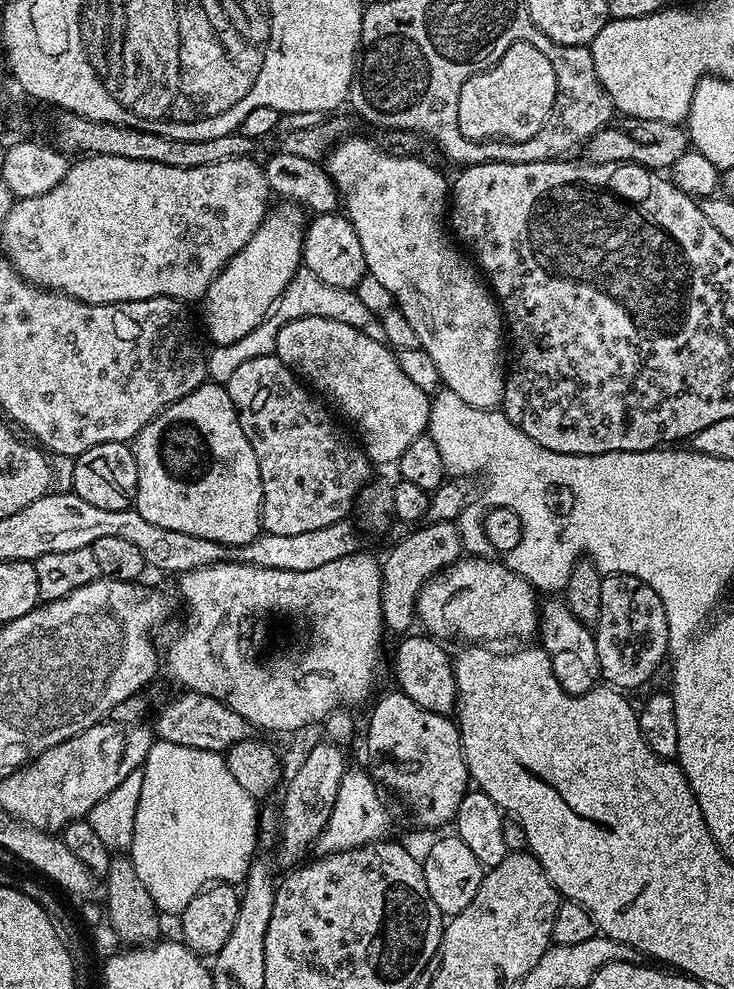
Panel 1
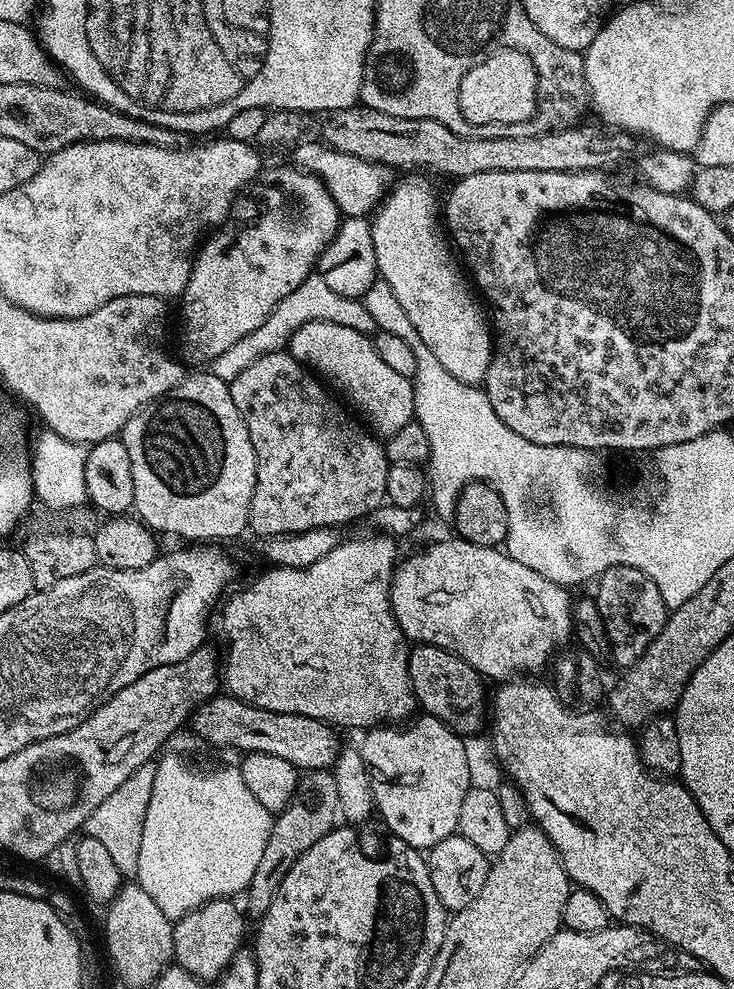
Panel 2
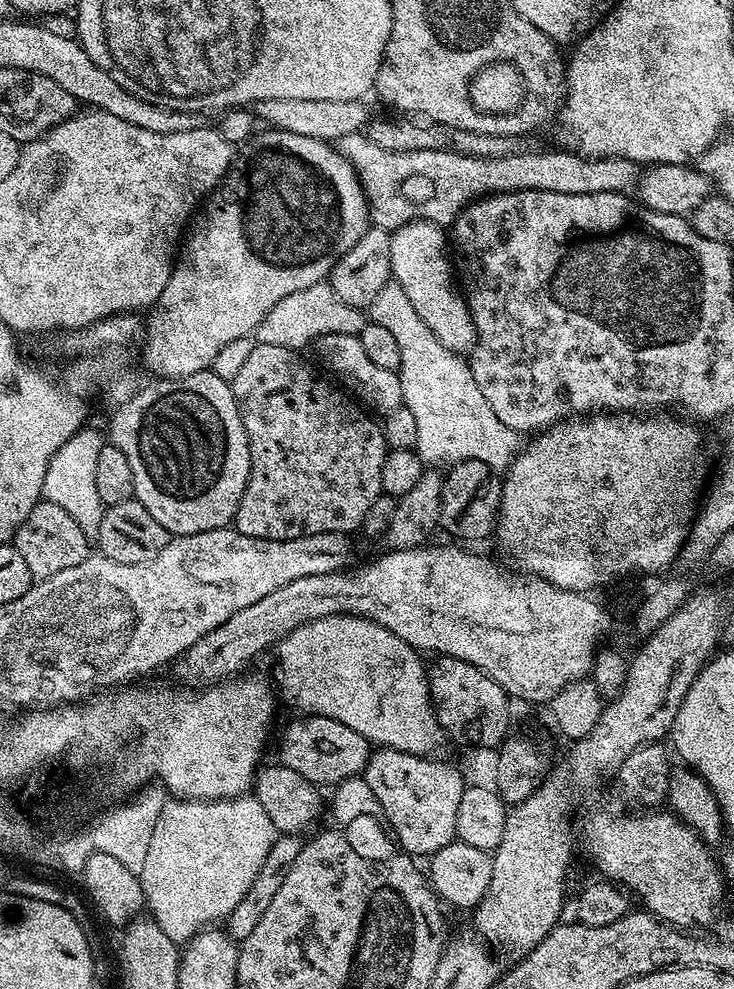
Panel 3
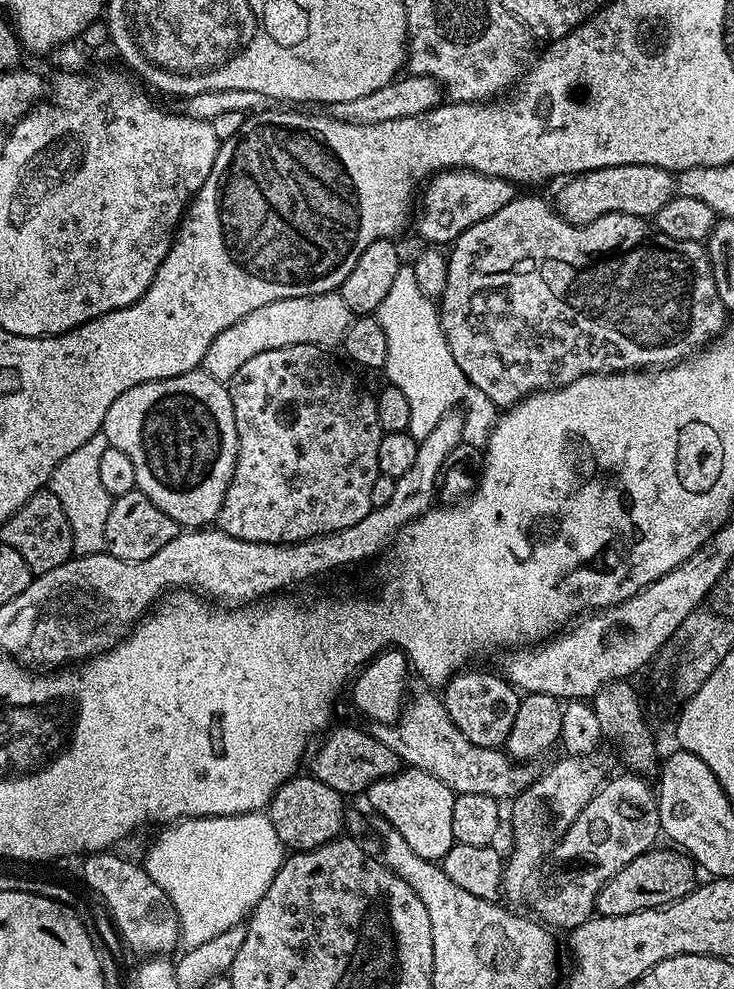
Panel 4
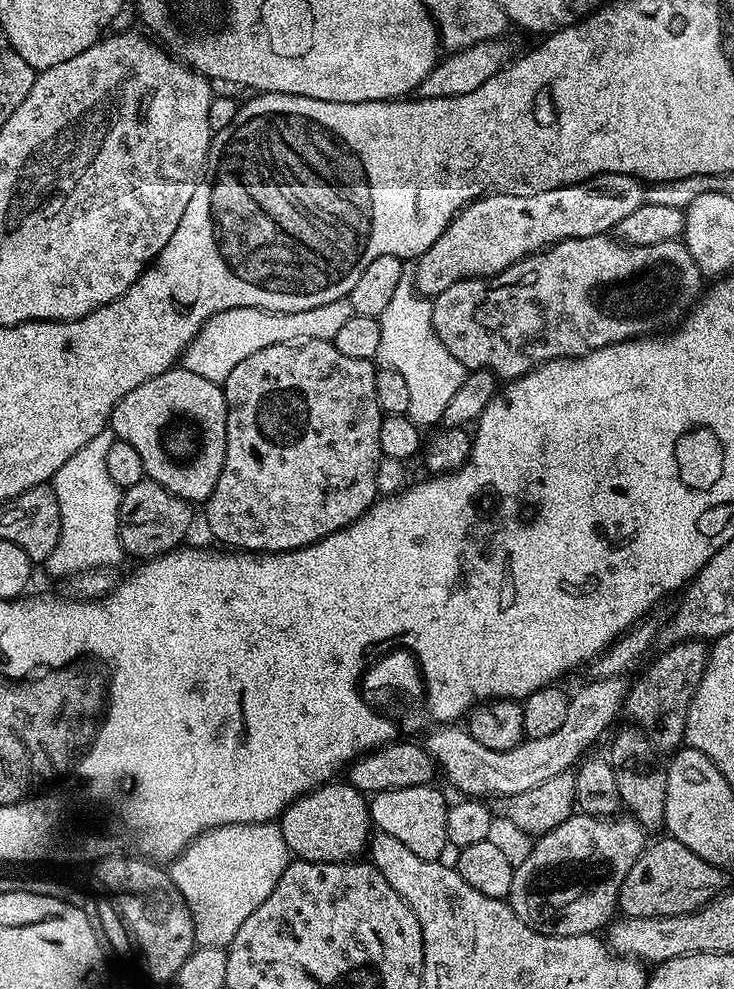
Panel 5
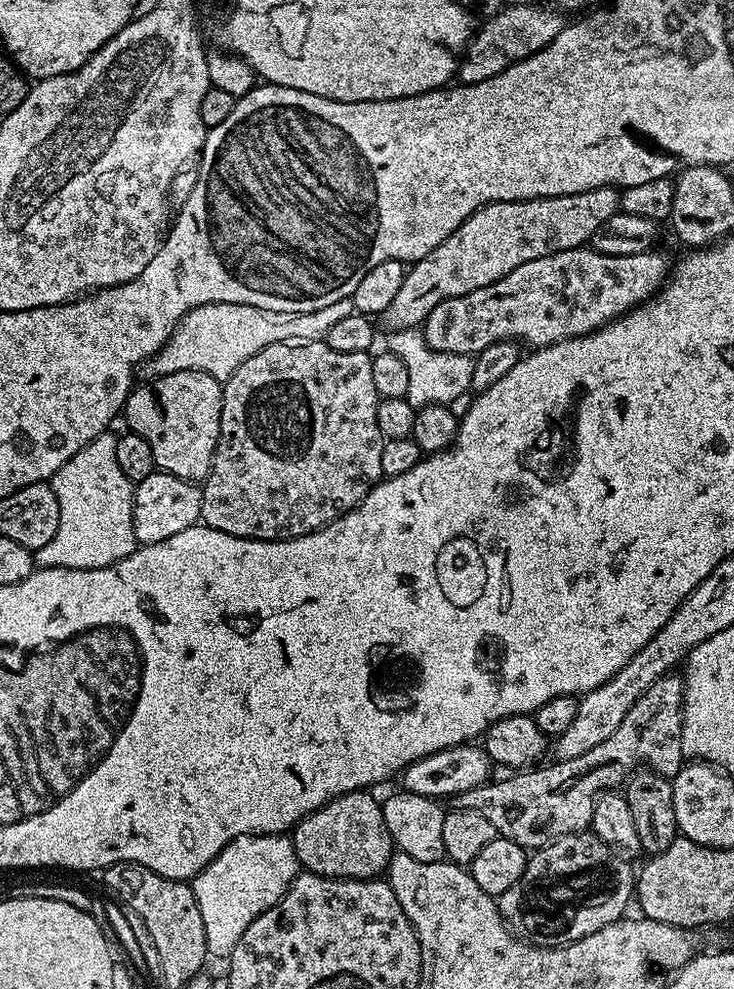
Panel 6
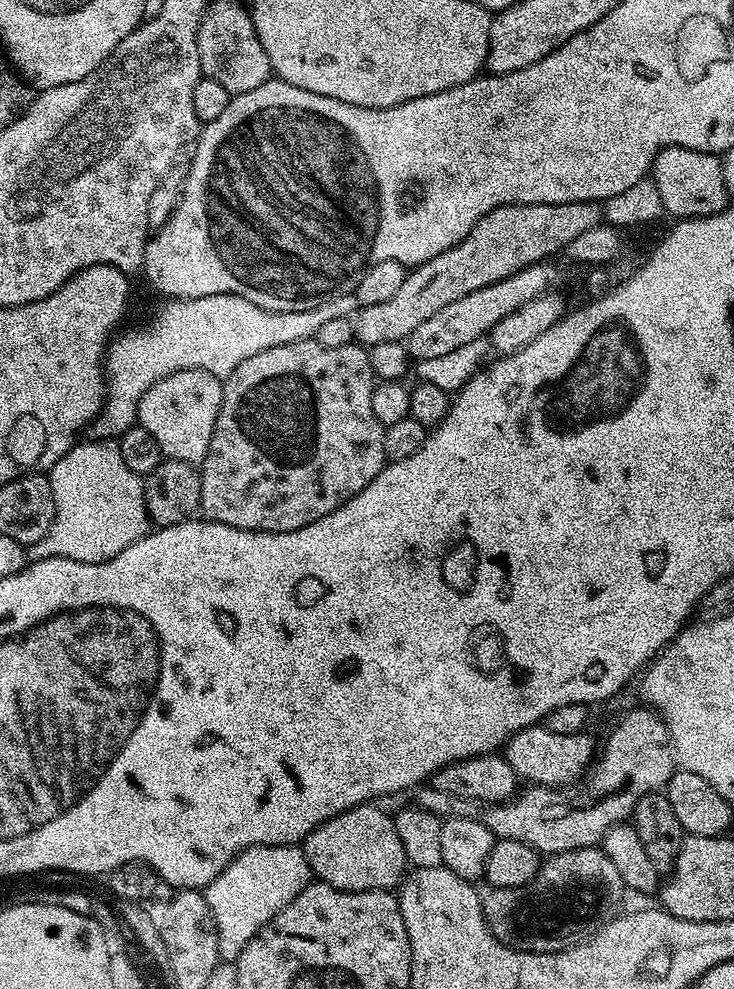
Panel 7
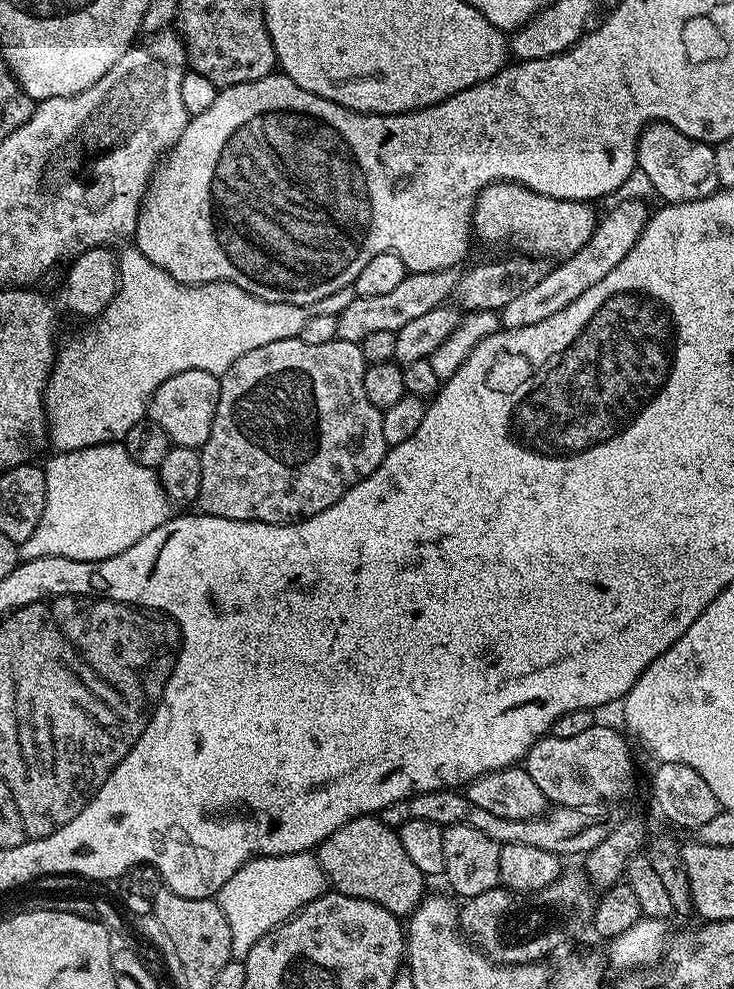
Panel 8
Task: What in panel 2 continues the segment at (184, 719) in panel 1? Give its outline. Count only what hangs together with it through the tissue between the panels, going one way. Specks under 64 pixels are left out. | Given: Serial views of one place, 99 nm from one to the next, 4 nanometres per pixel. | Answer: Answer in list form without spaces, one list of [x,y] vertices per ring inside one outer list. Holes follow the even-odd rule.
[[[217,694],[207,700],[193,712],[190,726],[204,741],[214,746],[237,748],[240,754],[274,754],[274,758],[282,758],[282,762],[290,762],[304,772],[331,769],[342,747],[342,740],[336,737],[337,729],[331,724],[302,714],[282,714],[255,708],[231,694]]]

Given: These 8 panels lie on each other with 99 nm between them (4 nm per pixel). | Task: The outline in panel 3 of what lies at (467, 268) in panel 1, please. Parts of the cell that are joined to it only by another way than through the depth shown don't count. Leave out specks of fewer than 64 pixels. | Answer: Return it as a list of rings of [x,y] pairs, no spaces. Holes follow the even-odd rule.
[[[412,220],[406,226],[397,228],[391,233],[390,266],[392,280],[406,290],[406,296],[418,310],[418,316],[430,326],[436,338],[452,352],[461,354],[471,353],[476,344],[476,327],[468,309],[468,301],[464,299],[461,285],[458,283],[457,273],[454,271],[454,260],[450,255],[450,240],[444,237],[445,229],[439,224],[432,224],[429,220]]]

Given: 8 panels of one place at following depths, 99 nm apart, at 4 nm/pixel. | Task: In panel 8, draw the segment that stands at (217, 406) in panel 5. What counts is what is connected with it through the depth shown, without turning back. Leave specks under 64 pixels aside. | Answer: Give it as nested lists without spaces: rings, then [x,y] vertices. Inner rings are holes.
[[[182,370],[166,378],[148,400],[147,419],[158,422],[166,430],[172,444],[199,449],[210,434],[212,420],[216,416],[216,403],[220,397],[220,382],[215,372],[206,370]]]

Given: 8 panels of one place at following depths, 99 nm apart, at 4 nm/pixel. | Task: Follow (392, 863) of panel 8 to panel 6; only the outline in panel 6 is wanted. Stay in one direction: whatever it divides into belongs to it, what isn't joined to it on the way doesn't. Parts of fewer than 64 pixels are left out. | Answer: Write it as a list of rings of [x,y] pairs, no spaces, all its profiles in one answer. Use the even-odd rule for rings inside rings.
[[[368,790],[350,792],[335,796],[329,804],[314,810],[309,816],[303,816],[291,829],[292,845],[301,869],[319,876],[330,876],[334,880],[375,880],[387,869],[392,861],[394,845],[390,838],[390,830],[386,830],[384,809],[379,799],[372,797]]]

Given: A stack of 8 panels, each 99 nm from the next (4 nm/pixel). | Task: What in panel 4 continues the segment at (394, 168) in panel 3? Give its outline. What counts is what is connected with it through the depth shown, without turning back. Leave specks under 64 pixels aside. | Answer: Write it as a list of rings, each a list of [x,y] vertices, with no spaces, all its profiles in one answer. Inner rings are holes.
[[[467,170],[437,172],[423,185],[419,193],[420,217],[417,220],[415,217],[414,228],[416,224],[421,238],[432,243],[429,245],[451,246],[462,233],[470,230],[470,226],[474,226],[474,222],[482,222],[482,218],[498,214],[498,210],[502,210],[502,206],[516,199],[517,195],[517,185],[506,178],[494,178]]]

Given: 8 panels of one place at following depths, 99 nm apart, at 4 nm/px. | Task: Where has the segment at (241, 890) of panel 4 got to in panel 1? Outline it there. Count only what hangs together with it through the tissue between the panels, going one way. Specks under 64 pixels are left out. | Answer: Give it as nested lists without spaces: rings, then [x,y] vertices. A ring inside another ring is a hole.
[[[157,739],[150,746],[150,754],[146,754],[143,772],[145,782],[142,784],[142,794],[138,800],[137,814],[134,818],[130,859],[134,870],[138,870],[138,878],[142,878],[142,886],[146,886],[146,890],[150,890],[150,898],[156,903],[157,909],[164,914],[167,912],[179,914],[188,905],[190,898],[197,896],[200,889],[208,887],[209,884],[223,882],[235,885],[237,882],[243,881],[248,874],[248,867],[258,852],[258,807],[256,808],[258,800],[257,797],[246,794],[246,790],[242,790],[242,786],[235,780],[234,774],[230,774],[227,759],[219,752],[198,750],[191,746],[175,745],[174,742]]]

